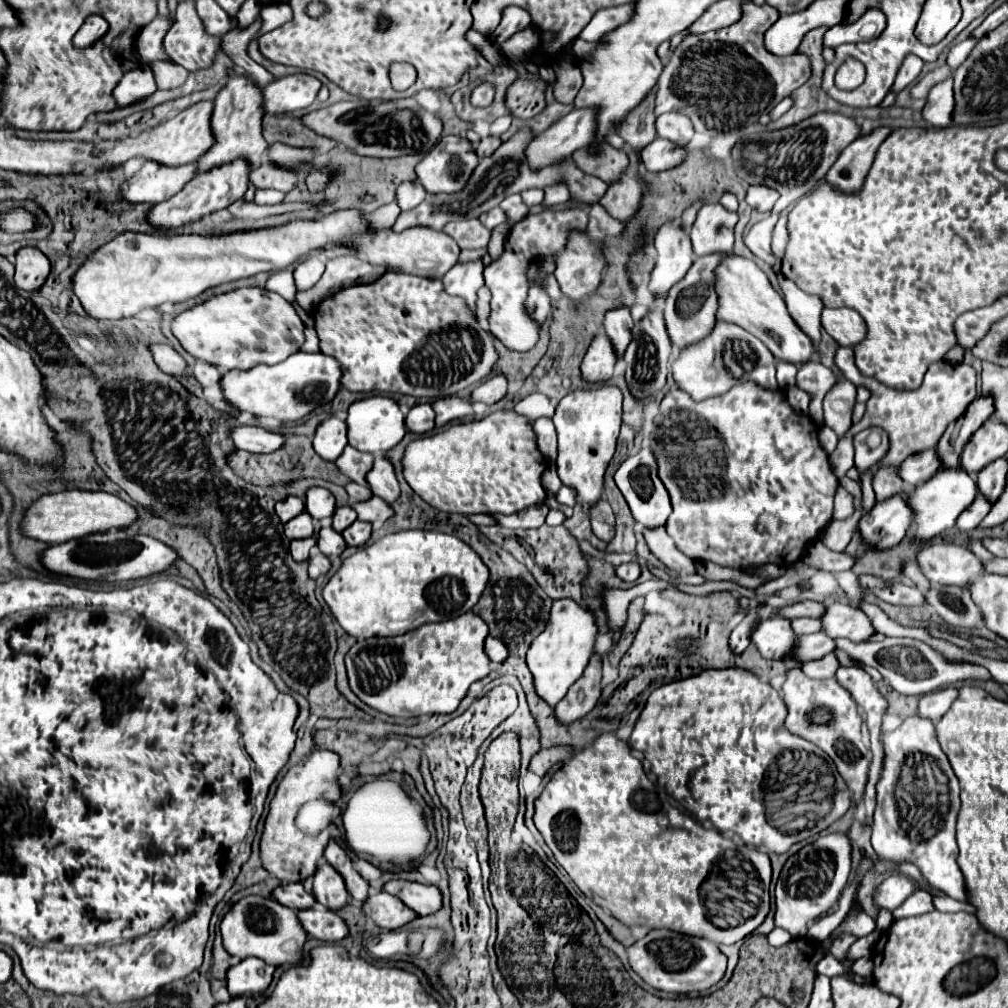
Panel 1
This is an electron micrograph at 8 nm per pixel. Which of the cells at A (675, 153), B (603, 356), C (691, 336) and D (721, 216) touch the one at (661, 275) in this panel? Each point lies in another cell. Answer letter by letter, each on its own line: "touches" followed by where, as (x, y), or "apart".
A: apart
B: apart
C: touches (682, 279)
D: touches (691, 244)

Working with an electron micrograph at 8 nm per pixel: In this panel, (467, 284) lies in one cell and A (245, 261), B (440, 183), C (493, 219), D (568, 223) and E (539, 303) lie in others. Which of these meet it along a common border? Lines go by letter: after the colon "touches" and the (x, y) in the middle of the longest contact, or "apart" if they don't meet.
A: touches (447, 270)
B: apart
C: apart
D: touches (483, 276)
E: apart

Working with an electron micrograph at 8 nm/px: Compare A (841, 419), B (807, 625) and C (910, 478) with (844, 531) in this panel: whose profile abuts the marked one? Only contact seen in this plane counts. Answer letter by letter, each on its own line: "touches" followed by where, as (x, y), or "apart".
A: apart
B: apart
C: apart

